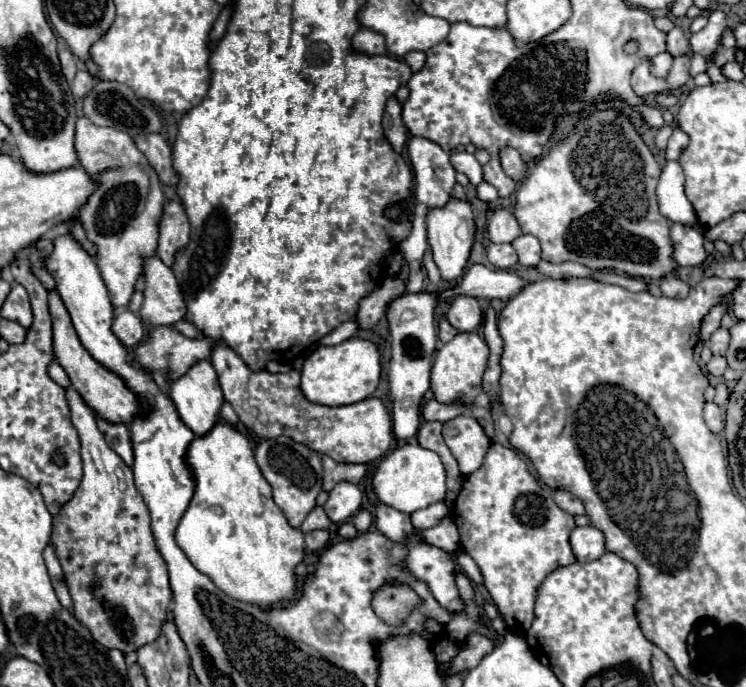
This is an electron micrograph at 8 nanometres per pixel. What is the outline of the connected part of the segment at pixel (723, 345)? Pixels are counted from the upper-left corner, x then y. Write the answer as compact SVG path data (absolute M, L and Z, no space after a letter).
M718 329L716 333L712 333L710 337L710 349L714 355L726 355L726 349L728 349L728 341L730 341L730 333L728 329Z

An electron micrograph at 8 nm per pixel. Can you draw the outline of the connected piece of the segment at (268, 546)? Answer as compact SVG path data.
M220 421L208 437L196 437L188 449L188 465L196 477L194 499L190 501L188 511L182 515L176 529L176 543L192 561L192 565L208 575L216 587L228 593L232 599L258 605L262 609L272 607L274 603L290 601L296 595L296 565L304 559L304 535L300 529L292 527L280 507L272 499L272 491L264 475L260 473L254 451L248 439L224 425Z

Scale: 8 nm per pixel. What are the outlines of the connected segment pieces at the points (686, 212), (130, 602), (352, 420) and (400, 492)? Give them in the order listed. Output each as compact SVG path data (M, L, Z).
M668 161L664 165L656 187L656 197L660 213L666 219L684 225L696 223L696 213L692 209L692 203L684 195L684 173L678 161Z
M66 387L66 399L72 415L72 423L78 431L82 445L84 477L74 497L54 517L52 543L64 569L64 581L74 601L76 619L92 633L92 637L106 649L118 649L124 655L138 651L140 647L156 641L162 633L162 623L168 619L168 607L172 603L172 591L168 585L168 569L162 555L156 549L150 513L138 493L132 477L132 469L106 445L104 435L98 431L94 411L84 403L80 393Z
M218 345L210 361L218 373L226 401L234 407L238 419L260 439L274 439L284 433L296 443L302 443L316 453L324 453L338 463L372 463L390 449L392 419L380 399L370 397L342 407L316 405L302 395L298 387L300 373L296 369L276 375L266 369L250 371L226 345Z
M406 443L404 447L394 449L392 453L388 453L382 459L382 463L378 465L378 469L374 473L372 489L380 503L400 509L404 513L414 513L418 509L424 509L436 501L444 499L444 495L446 495L444 465L434 451L424 449L418 443Z

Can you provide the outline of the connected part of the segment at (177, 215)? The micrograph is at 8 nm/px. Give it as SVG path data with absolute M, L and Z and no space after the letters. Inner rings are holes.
M166 201L158 223L158 247L156 255L170 267L174 263L176 251L184 249L190 241L190 223L184 205L178 201Z

